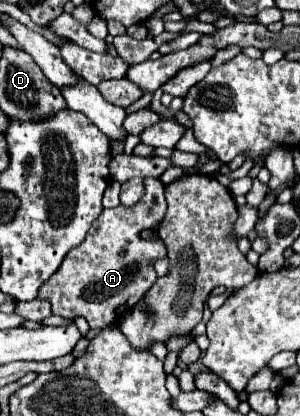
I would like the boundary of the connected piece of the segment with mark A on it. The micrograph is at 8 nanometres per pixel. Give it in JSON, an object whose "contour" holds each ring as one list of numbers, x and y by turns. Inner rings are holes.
{"contour":[[144,179,144,197,134,207,104,209,92,223,82,245,74,247,62,261,58,271,42,285,38,299,46,299,52,305,52,313,60,317,86,317,90,329,104,329,110,323,120,321,140,297,156,281,154,261,164,259,166,245,158,235,158,227,166,215,164,185,160,179],[144,231,152,231,152,237,144,237]]}

